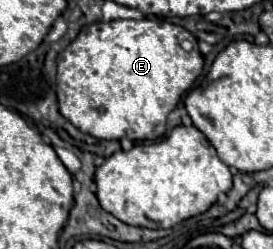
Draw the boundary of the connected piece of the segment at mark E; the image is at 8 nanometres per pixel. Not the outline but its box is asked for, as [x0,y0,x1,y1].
[56,18,204,141]

